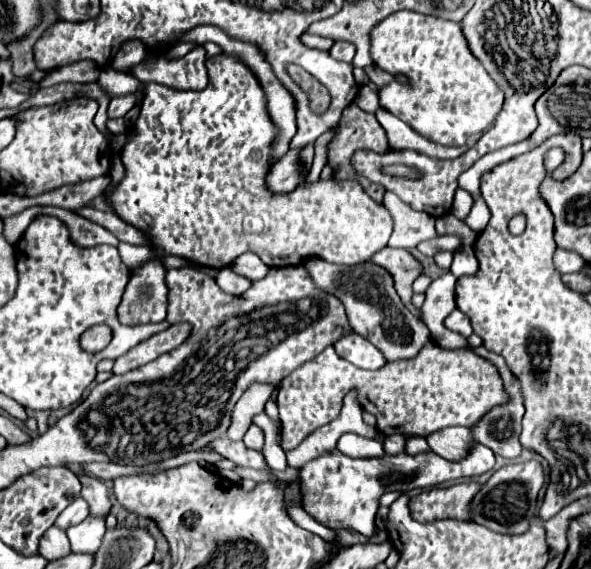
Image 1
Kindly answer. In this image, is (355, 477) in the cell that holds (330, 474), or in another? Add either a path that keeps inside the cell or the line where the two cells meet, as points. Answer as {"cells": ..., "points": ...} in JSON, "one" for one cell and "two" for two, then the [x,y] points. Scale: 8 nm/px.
{"cells":"one","points":[[340,490]]}

